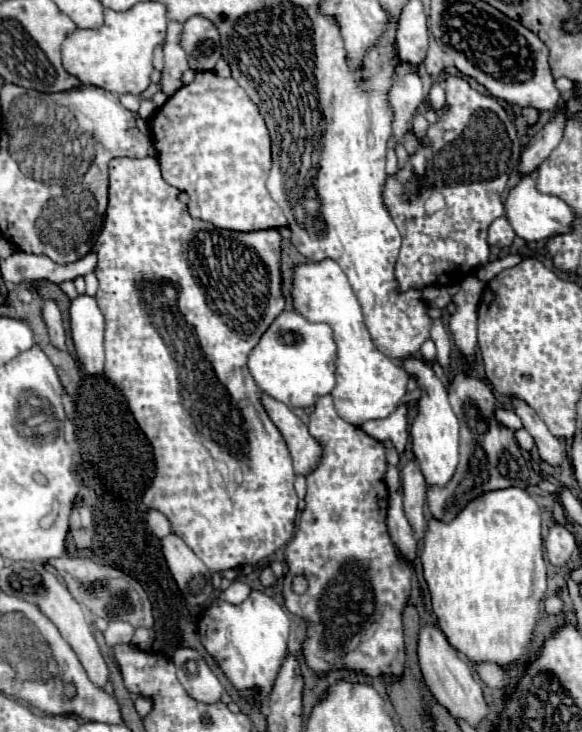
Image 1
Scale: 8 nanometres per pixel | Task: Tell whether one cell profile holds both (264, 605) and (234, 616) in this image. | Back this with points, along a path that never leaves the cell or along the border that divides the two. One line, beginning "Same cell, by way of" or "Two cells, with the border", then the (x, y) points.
Same cell, by way of (260, 612)

